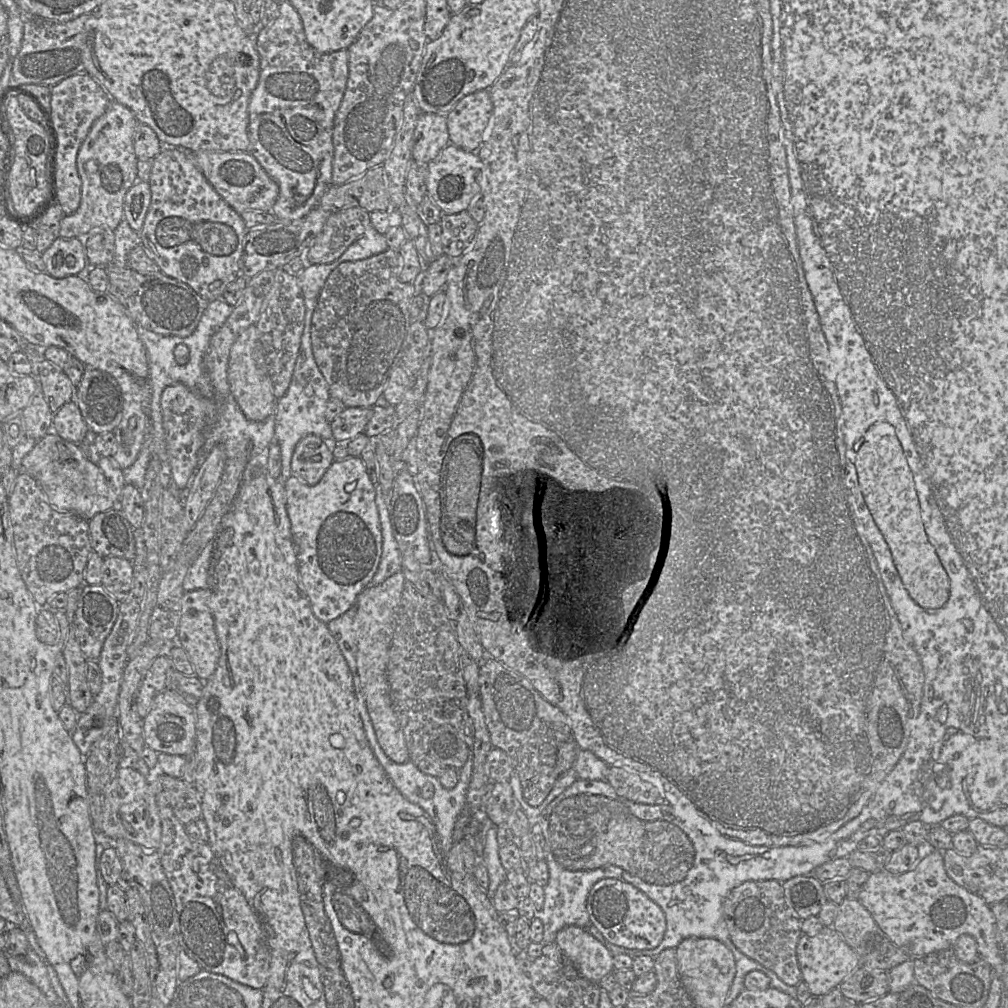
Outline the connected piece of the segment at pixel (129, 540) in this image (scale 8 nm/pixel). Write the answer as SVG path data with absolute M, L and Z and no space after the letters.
M117 507L96 514L89 520L93 550L102 557L120 557L132 562L136 556L134 527Z

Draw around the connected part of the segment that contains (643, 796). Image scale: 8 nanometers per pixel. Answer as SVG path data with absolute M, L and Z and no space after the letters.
M609 767L606 781L619 796L640 804L664 803L658 789L622 767Z

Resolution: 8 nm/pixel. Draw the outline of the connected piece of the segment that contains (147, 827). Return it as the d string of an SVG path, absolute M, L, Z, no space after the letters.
M120 767L105 788L99 829L113 840L125 839L147 849L158 850L162 826L155 796L147 779L132 767Z

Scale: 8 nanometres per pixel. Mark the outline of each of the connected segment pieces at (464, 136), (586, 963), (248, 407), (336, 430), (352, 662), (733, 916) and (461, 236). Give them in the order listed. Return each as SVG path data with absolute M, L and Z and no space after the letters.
M488 90L463 97L446 115L450 144L477 152L493 110Z
M570 925L561 929L555 944L576 970L592 982L599 982L614 970L614 955L581 927Z
M254 325L246 328L231 347L228 371L230 394L248 420L263 421L274 413L277 398L267 371L264 351Z
M345 408L330 422L333 439L345 441L362 434L370 417L371 408Z
M352 607L349 611L326 625L344 657L353 678L357 674L358 636L354 629L356 617L357 611L355 611L355 607Z
M750 880L732 888L722 904L723 917L733 944L747 957L773 971L783 982L796 986L802 982L797 959L801 919L788 905L783 884L777 880Z
M466 211L443 214L440 220L444 255L451 259L460 258L472 244L478 224Z

